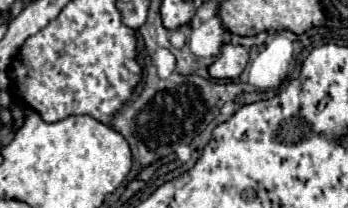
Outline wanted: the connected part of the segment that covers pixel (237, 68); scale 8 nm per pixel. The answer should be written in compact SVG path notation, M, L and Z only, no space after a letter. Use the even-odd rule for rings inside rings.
M225 44L215 62L209 66L209 74L217 80L235 80L243 72L245 64L249 60L249 54L243 46Z

